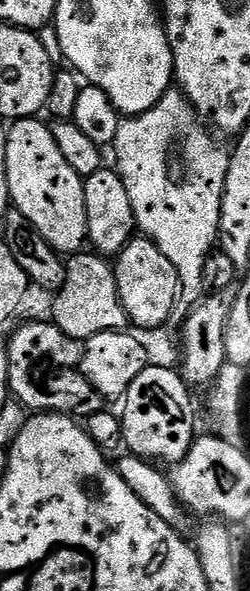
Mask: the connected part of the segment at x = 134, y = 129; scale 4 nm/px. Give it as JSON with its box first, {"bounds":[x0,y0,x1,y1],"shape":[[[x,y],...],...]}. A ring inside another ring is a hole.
{"bounds":[114,87,230,307],"shape":[[[173,87],[150,111],[136,117],[124,117],[114,142],[114,169],[126,185],[136,229],[149,237],[158,251],[174,263],[182,301],[188,307],[195,306],[205,292],[203,289],[206,289],[204,264],[208,262],[220,235],[222,191],[230,156],[229,150],[219,149],[211,137],[213,134],[207,128],[200,129],[200,125],[201,118],[188,98],[179,88]],[[172,141],[180,141],[180,153],[184,156],[184,173],[188,177],[181,181],[175,181],[168,174],[168,152],[172,149]]]}

